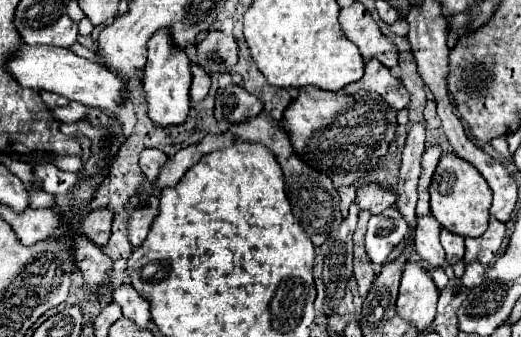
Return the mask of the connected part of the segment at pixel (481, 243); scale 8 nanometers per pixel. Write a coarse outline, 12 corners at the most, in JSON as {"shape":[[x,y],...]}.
{"shape":[[490,216],[488,230],[466,238],[466,262],[490,264],[500,250],[504,224]]}

